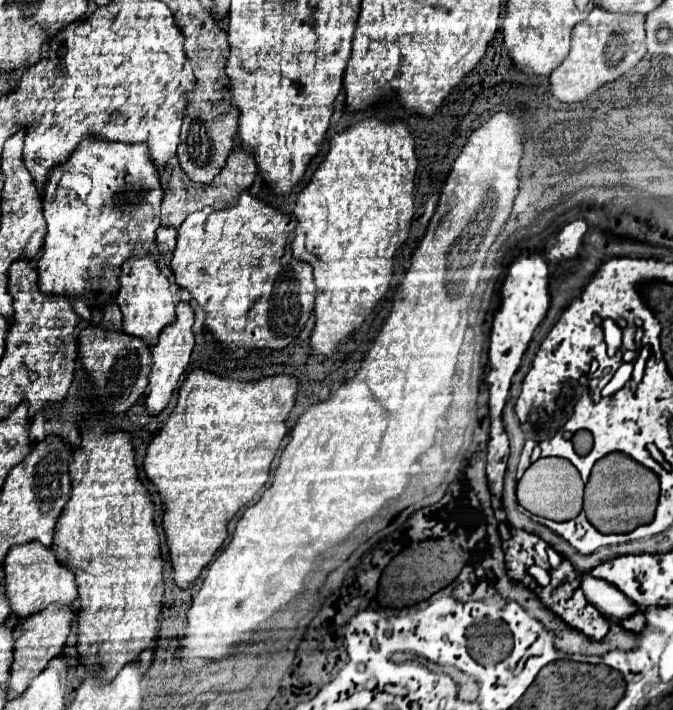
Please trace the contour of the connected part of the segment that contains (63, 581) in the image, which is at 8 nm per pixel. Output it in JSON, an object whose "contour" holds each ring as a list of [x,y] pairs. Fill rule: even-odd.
{"contour":[[[40,542],[14,546],[4,562],[4,574],[6,574],[6,596],[8,604],[16,618],[24,620],[50,604],[58,606],[72,606],[72,602],[78,598],[76,594],[76,582],[70,570],[66,570],[58,560],[54,558],[52,548],[44,548]]]}

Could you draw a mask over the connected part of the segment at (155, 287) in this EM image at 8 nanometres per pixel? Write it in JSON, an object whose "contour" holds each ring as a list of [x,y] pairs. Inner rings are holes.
{"contour":[[[152,256],[130,258],[122,264],[120,270],[120,290],[116,304],[122,310],[122,330],[126,334],[142,338],[148,346],[158,342],[162,328],[166,328],[176,318],[176,304],[172,296],[172,284],[160,274],[160,268]]]}

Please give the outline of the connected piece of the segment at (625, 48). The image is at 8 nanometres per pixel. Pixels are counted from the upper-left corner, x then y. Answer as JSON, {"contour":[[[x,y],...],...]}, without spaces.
{"contour":[[[598,6],[588,14],[586,22],[574,28],[572,50],[558,70],[550,76],[550,92],[566,104],[584,102],[592,92],[628,74],[646,56],[644,16],[642,14],[606,14]]]}

